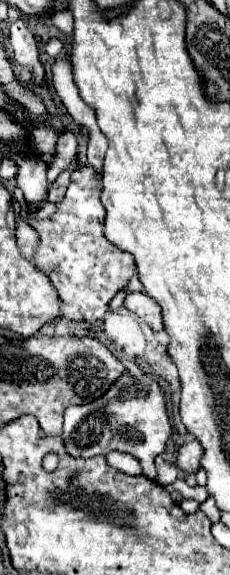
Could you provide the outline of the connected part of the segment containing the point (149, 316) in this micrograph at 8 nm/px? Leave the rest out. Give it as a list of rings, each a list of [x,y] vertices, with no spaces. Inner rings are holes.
[[[131,293],[125,297],[125,307],[137,313],[151,329],[163,329],[163,315],[159,313],[159,305],[147,297],[147,293]]]

